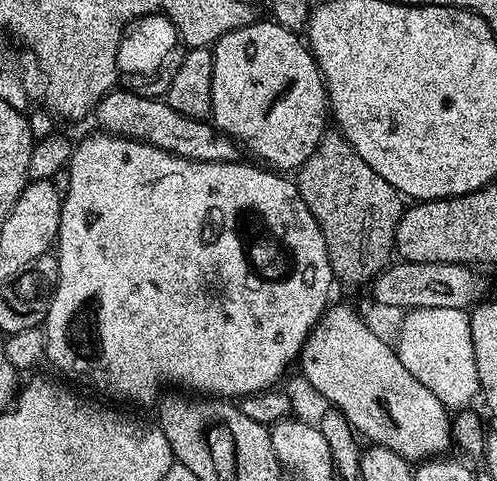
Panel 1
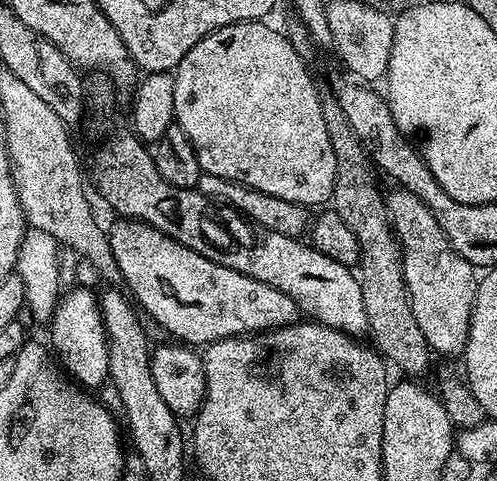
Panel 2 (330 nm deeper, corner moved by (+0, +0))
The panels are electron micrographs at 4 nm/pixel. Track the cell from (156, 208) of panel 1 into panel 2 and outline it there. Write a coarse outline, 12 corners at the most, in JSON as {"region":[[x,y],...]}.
{"region":[[97,293],[59,297],[50,344],[85,389],[108,380]]}

